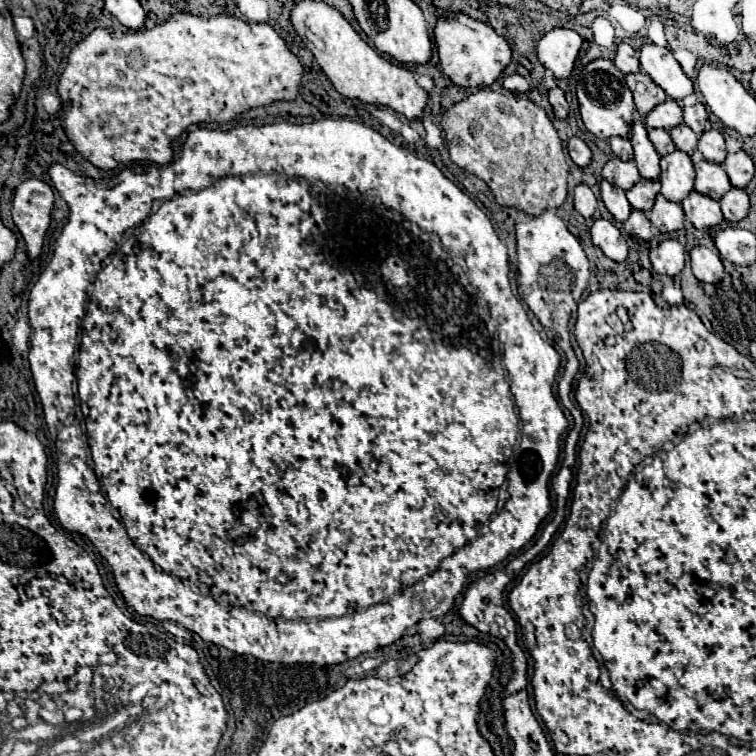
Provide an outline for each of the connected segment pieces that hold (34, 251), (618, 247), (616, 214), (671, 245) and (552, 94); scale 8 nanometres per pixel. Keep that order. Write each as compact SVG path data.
M28 179L16 187L14 201L12 201L12 221L26 241L28 259L36 259L42 253L44 235L46 235L48 225L52 221L52 217L50 217L52 209L54 209L54 193L52 193L52 187L48 183L38 181L38 179Z
M596 219L590 233L594 245L598 245L606 257L614 259L616 263L622 263L628 257L628 245L624 237L620 235L618 227L614 227L610 221Z
M602 181L600 189L602 189L602 201L604 201L606 209L612 213L612 217L616 221L624 223L628 219L630 211L632 211L630 203L626 199L626 193L620 187L616 187L616 185L608 183L608 181Z
M666 239L650 251L652 269L660 275L670 275L670 277L680 275L684 269L684 259L686 259L684 247L676 239Z
M558 87L548 91L548 101L550 101L550 107L552 107L556 119L566 119L568 117L568 103L564 99L564 93Z

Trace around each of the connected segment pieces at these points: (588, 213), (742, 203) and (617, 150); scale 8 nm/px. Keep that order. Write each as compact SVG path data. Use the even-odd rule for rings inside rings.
M580 183L576 189L574 189L574 209L588 221L592 219L594 215L594 209L596 209L596 197L594 193L590 191L588 185Z
M732 187L722 199L720 199L720 207L724 213L724 219L728 223L738 223L748 215L750 209L750 201L748 195L744 193L744 189L736 189Z
M612 137L612 139L610 139L610 147L612 147L614 155L620 157L622 161L630 161L630 159L634 157L634 151L632 151L630 141L624 139L624 137Z

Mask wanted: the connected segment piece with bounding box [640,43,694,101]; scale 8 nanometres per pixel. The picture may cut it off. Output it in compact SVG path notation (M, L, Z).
M654 43L644 45L640 49L640 65L642 71L650 75L652 81L662 87L668 97L672 97L672 101L680 101L694 91L692 81L686 77L668 47L658 47Z

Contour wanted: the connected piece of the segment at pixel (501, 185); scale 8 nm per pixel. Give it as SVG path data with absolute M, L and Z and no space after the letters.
M480 89L468 99L456 103L442 115L442 129L452 163L480 177L502 207L520 209L526 215L540 215L546 209L558 209L568 195L569 165L562 151L562 141L544 109L524 99L522 95L500 95L490 89Z

